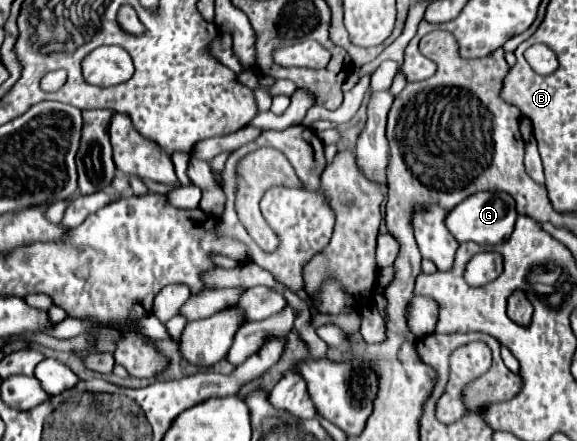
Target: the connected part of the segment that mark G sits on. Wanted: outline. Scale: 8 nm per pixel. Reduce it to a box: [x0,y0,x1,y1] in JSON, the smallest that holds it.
[445,191,517,245]

